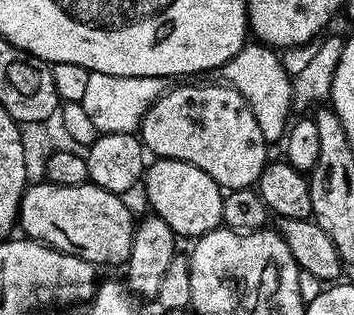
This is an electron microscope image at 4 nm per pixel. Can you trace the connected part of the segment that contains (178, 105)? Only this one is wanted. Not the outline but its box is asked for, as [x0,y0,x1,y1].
[138,84,269,191]

